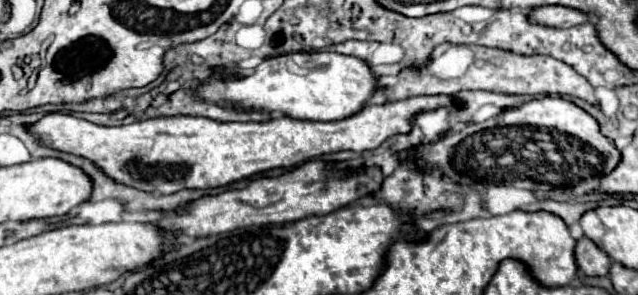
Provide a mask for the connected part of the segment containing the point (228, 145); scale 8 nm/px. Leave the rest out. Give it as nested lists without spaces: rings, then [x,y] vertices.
[[[417,96],[397,102],[387,102],[381,106],[363,106],[359,114],[351,118],[333,120],[333,122],[309,122],[309,120],[295,120],[287,116],[277,116],[267,122],[215,122],[201,116],[159,116],[159,118],[145,118],[137,120],[129,126],[97,126],[87,120],[53,112],[45,114],[35,124],[25,124],[27,132],[33,134],[41,144],[61,150],[67,154],[75,154],[81,158],[91,160],[107,178],[113,182],[137,188],[137,190],[159,190],[161,194],[173,194],[183,188],[219,188],[227,186],[235,180],[243,180],[255,176],[263,170],[271,168],[295,168],[303,162],[319,158],[323,154],[339,152],[339,150],[355,150],[365,152],[381,146],[393,134],[405,134],[411,130],[413,116],[421,110],[435,110],[441,106],[451,106],[453,100],[449,96]]]

